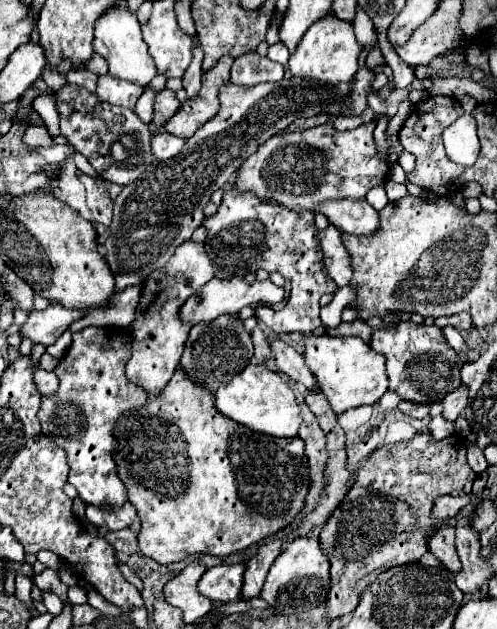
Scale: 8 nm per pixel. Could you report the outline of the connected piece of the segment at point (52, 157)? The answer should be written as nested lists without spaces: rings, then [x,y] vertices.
[[[50,145],[50,147],[36,147],[36,151],[48,161],[48,163],[60,163],[66,161],[72,153],[70,145]]]

